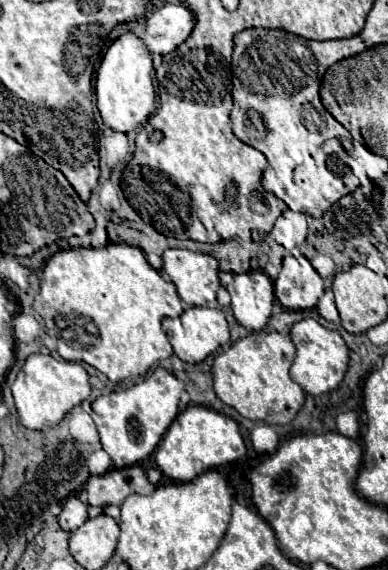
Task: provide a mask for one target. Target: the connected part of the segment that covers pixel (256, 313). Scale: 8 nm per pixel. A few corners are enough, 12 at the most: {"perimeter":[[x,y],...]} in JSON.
{"perimeter":[[264,272],[234,274],[226,286],[238,324],[258,332],[272,316]]}

